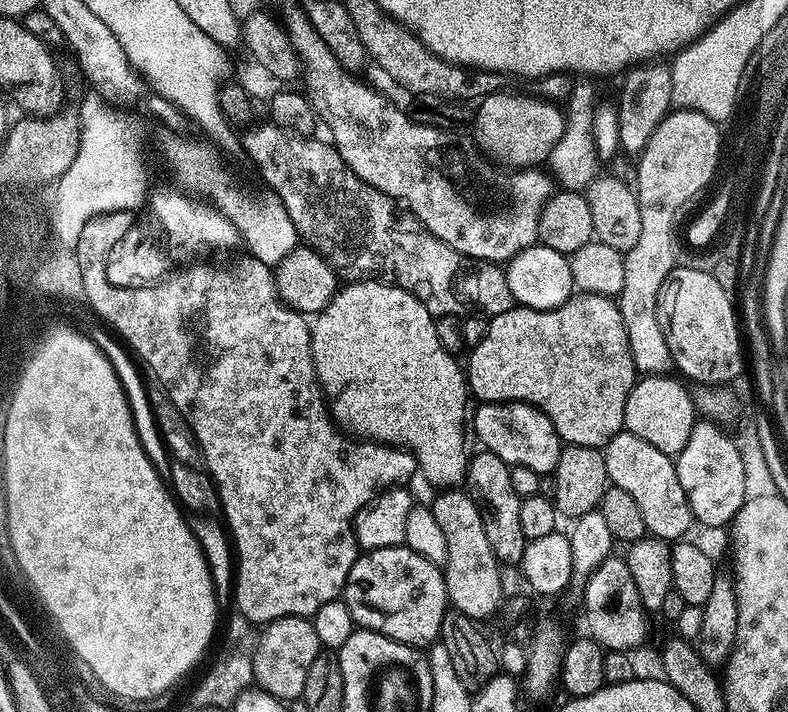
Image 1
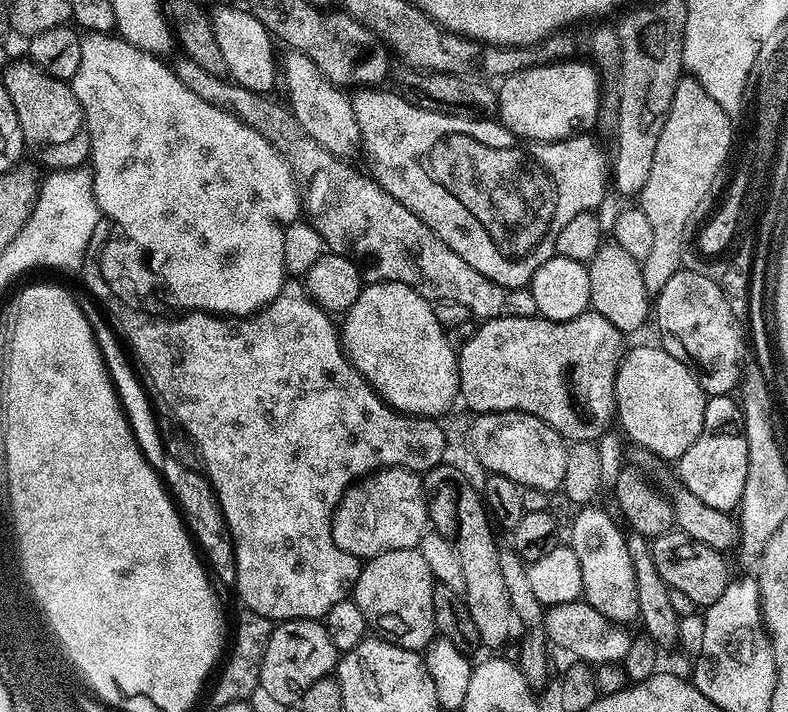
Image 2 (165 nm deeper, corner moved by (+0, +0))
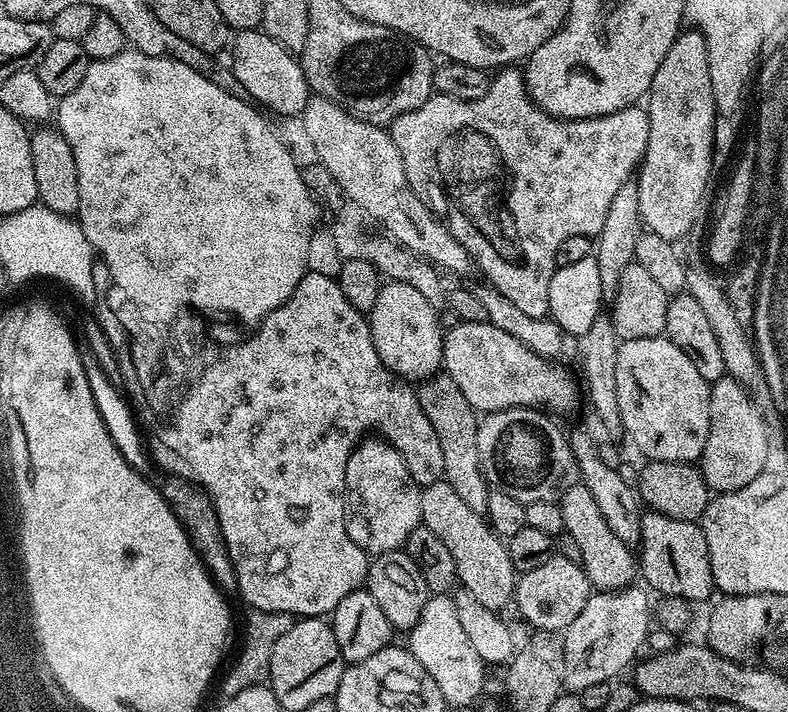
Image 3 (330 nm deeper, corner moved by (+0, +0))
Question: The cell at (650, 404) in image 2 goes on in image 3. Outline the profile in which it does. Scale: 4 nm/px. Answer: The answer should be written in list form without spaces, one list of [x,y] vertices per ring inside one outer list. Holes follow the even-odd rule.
[[[667,335],[655,336],[654,338],[634,338],[633,340],[623,341],[617,350],[617,400],[618,410],[621,414],[621,429],[632,439],[632,444],[648,460],[661,460],[662,462],[689,462],[699,461],[706,446],[706,434],[710,434],[710,384],[698,374],[694,362],[690,362],[688,355],[674,342],[669,340]]]

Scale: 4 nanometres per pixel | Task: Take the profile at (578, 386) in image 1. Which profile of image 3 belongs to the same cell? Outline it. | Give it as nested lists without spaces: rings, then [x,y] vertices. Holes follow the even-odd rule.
[[[462,320],[453,323],[452,329],[444,332],[442,346],[443,371],[454,378],[466,401],[477,413],[501,412],[507,408],[535,408],[548,414],[568,412],[580,396],[576,393],[576,380],[567,372],[567,367],[534,354],[514,334],[498,330],[498,326],[483,320]]]

